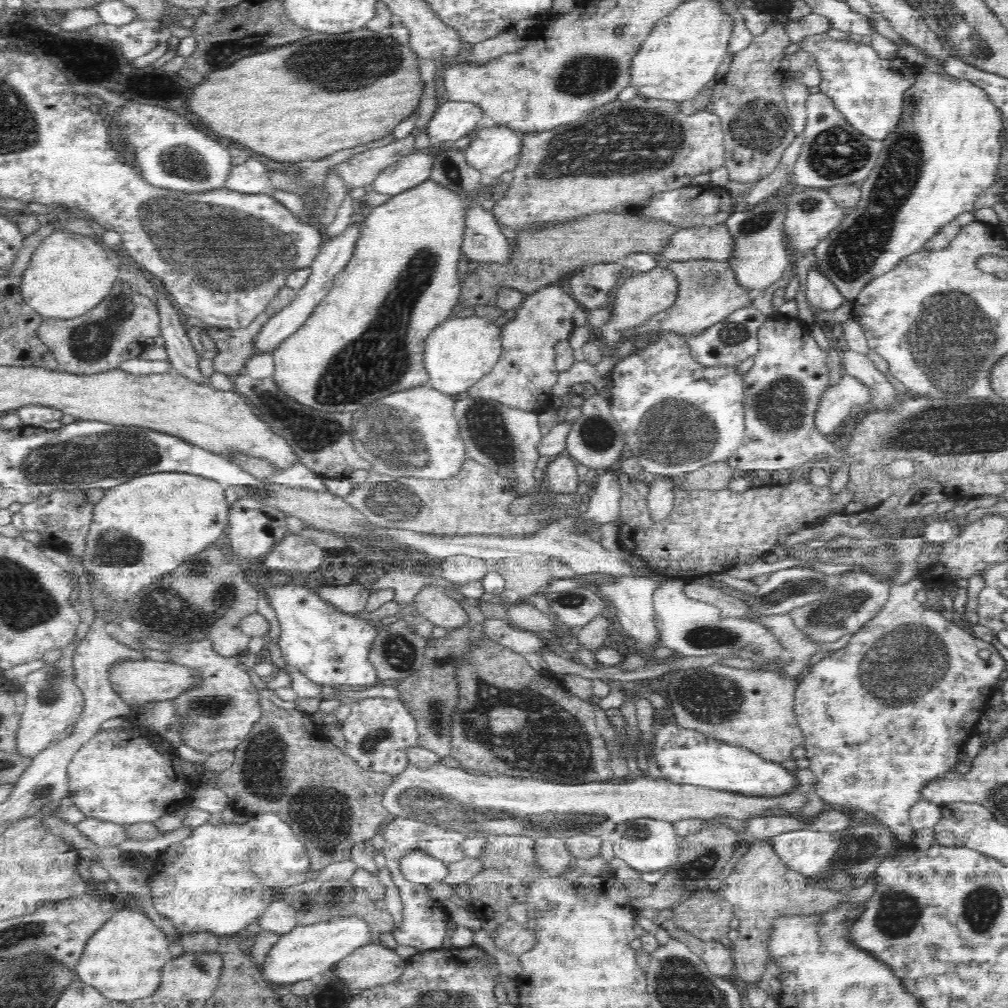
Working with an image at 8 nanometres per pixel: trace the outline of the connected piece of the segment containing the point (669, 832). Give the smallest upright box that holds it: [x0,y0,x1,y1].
[607,817,681,873]

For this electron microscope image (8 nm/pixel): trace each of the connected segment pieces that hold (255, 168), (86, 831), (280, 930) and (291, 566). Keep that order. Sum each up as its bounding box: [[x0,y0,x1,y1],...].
[[225,158,270,194],[75,817,125,846],[258,900,298,936],[261,533,325,574]]

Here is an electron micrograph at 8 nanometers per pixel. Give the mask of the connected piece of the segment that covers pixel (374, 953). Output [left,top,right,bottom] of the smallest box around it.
[334,941,409,990]

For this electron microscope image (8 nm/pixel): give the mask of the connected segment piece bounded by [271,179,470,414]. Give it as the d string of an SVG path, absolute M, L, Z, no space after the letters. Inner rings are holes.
M428 179L410 190L391 196L386 203L373 207L368 217L363 218L364 224L360 229L361 233L352 253L352 258L348 261L344 270L336 275L334 284L326 298L318 304L310 318L292 336L286 338L278 348L271 352L274 357L274 374L272 377L274 383L278 385L278 389L282 389L284 394L294 398L294 401L298 401L301 405L332 414L342 411L354 412L354 408L369 405L380 398L394 394L394 392L429 384L430 375L428 375L424 366L426 338L438 324L442 324L449 318L448 316L452 314L452 308L459 301L462 280L458 275L458 260L460 260L461 255L462 238L464 238L467 220L466 214L468 214L466 208L468 206L470 206L468 195L454 193L444 187L442 183Z

